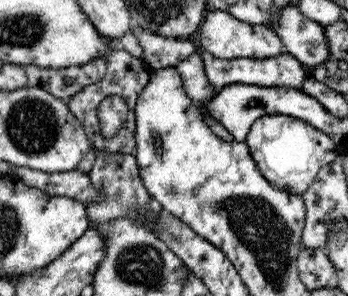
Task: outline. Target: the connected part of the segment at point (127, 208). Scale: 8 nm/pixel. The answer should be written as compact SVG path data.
M99 152L96 154L96 160L87 176L95 188L95 194L99 196L97 203L89 201L84 204L87 219L91 225L117 218L127 218L133 222L139 222L144 229L158 235L157 222L161 218L159 213L163 211L160 209L160 203L153 199L153 196L143 186L139 170L135 165L134 154L103 154L103 152Z

